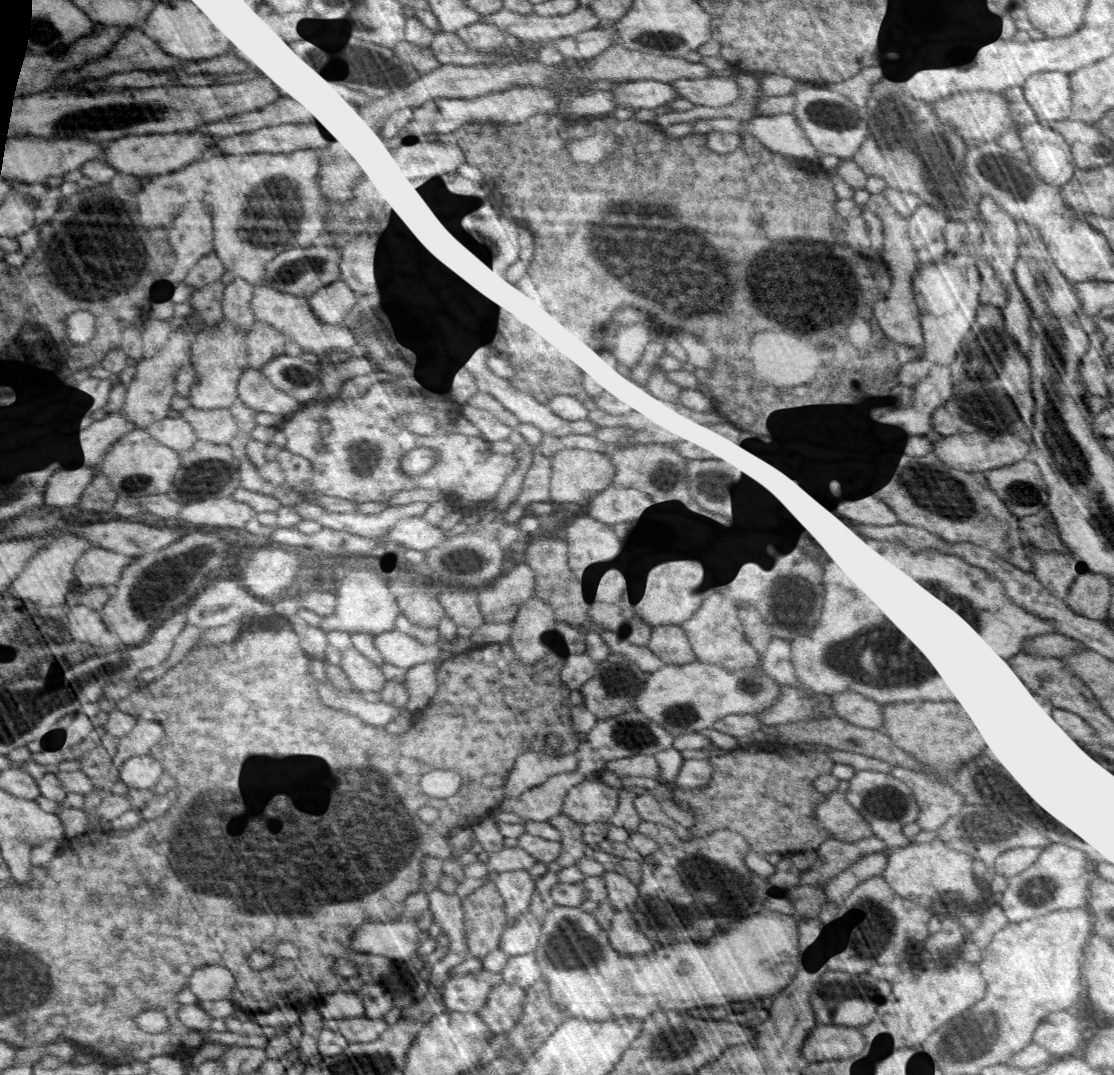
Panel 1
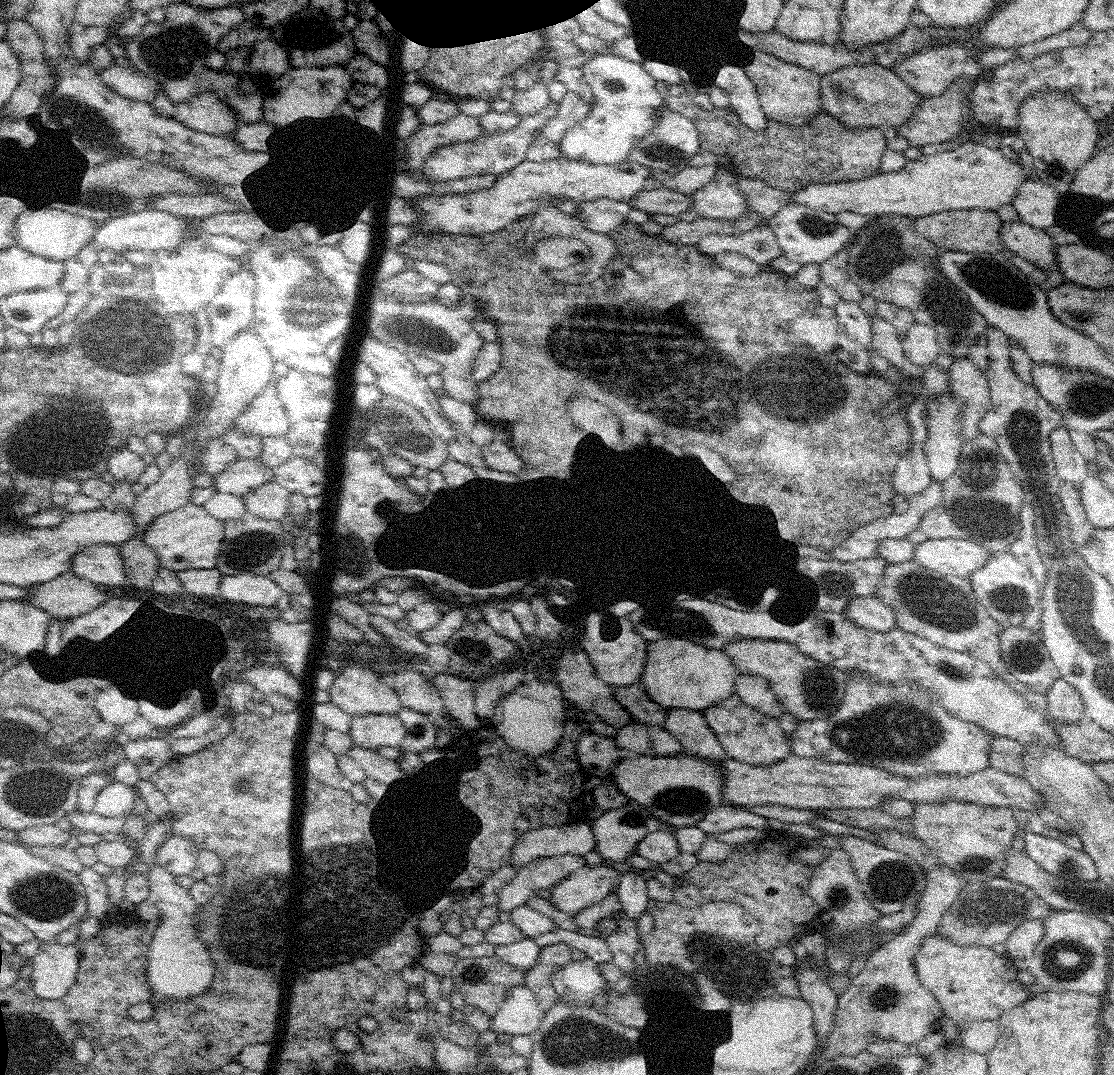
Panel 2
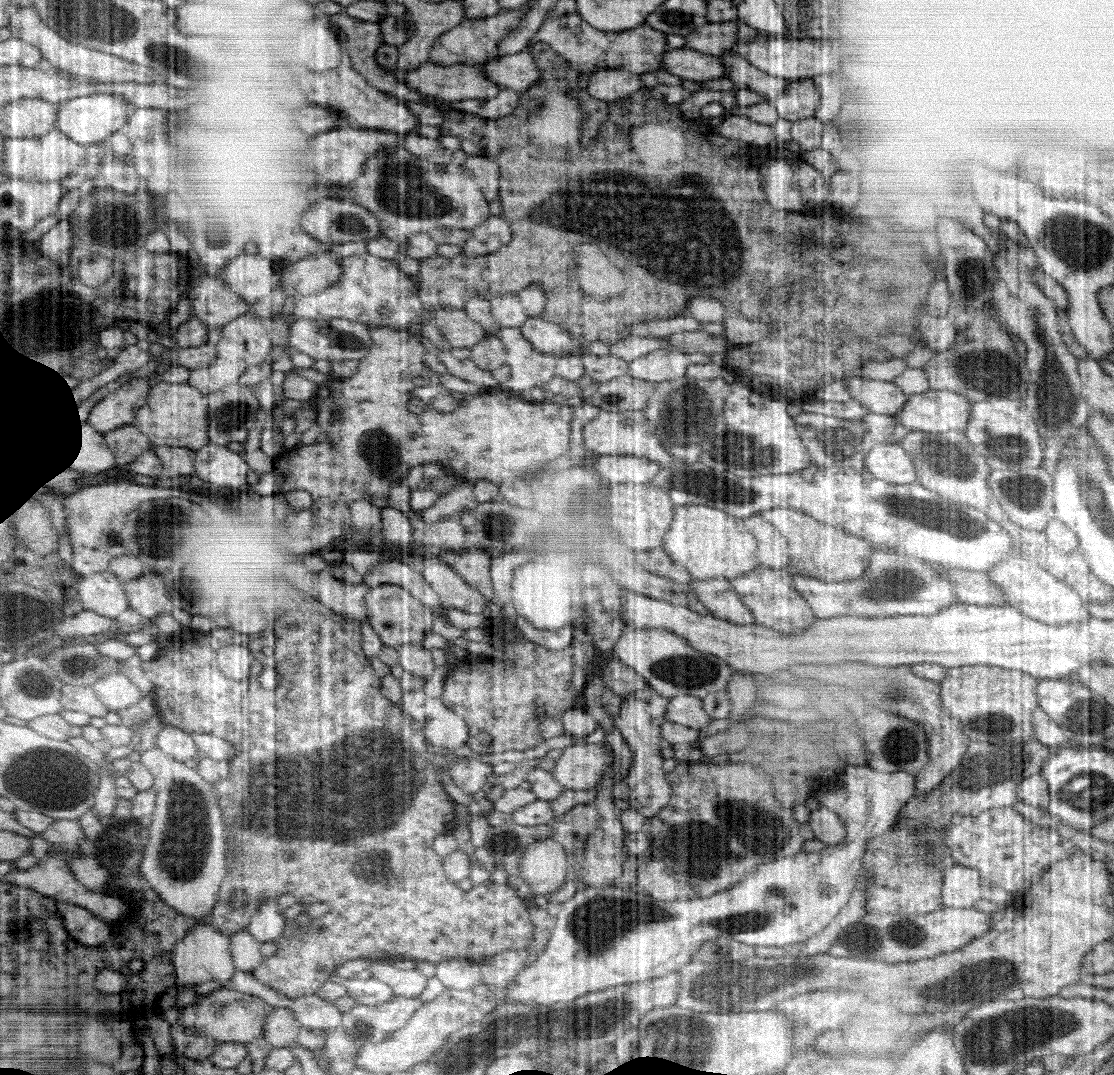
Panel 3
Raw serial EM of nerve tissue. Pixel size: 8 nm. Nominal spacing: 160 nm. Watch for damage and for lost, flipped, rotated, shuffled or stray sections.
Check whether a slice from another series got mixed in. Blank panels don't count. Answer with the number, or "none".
none

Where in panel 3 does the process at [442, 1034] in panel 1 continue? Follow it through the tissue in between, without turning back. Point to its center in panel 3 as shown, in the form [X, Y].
[426, 1035]

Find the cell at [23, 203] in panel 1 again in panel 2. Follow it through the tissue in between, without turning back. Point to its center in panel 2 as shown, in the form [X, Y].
[29, 311]

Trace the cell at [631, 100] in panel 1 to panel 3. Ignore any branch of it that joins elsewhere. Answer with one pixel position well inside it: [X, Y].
[687, 65]

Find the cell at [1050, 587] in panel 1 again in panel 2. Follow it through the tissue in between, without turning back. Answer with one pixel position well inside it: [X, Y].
[1024, 652]

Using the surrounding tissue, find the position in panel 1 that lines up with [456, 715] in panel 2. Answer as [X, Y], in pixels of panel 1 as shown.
[453, 636]

